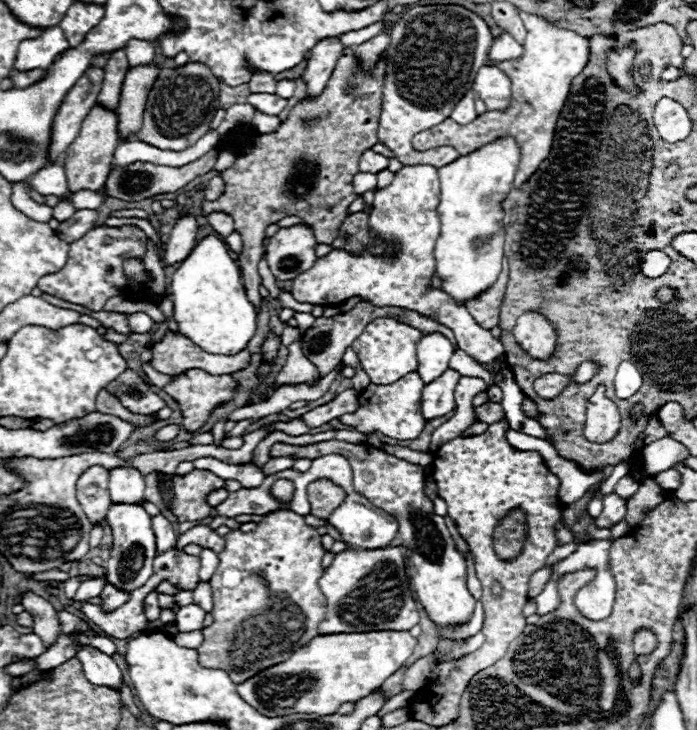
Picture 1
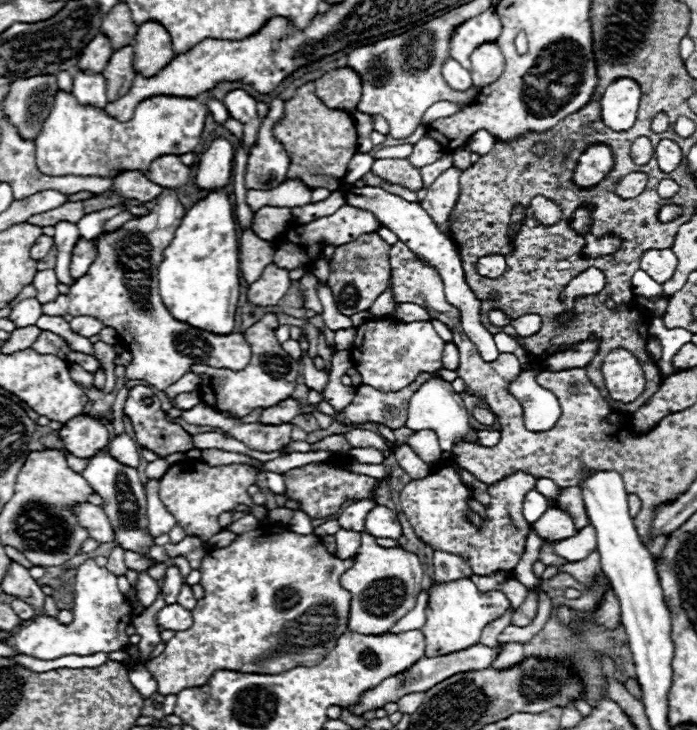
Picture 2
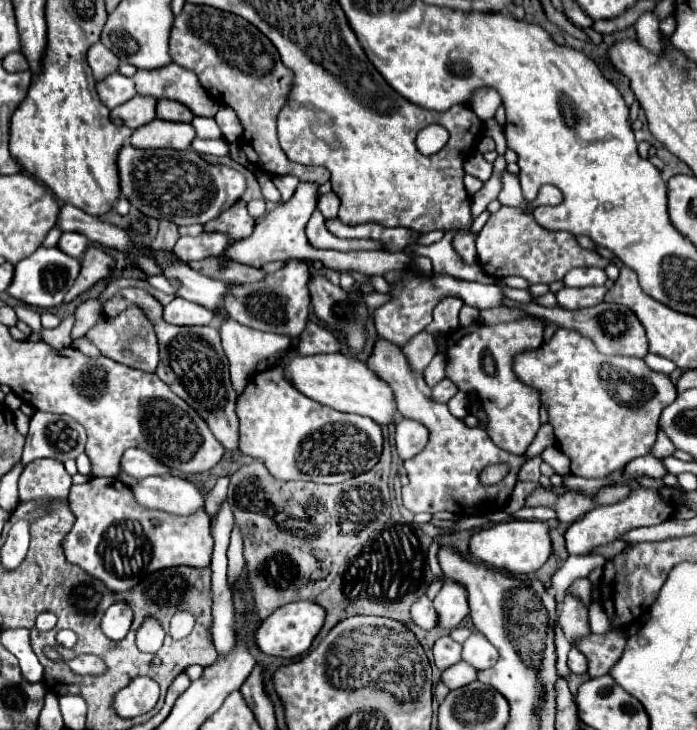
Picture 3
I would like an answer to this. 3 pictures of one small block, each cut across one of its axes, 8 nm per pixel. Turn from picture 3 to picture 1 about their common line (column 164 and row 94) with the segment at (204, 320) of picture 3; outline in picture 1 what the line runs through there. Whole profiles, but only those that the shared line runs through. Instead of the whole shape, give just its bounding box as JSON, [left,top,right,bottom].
[302,38,344,98]

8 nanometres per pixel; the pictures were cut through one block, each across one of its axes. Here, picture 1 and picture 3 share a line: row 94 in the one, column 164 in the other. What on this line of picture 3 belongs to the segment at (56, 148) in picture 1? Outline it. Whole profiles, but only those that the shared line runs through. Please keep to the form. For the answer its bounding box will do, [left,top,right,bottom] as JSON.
[134,62,218,116]

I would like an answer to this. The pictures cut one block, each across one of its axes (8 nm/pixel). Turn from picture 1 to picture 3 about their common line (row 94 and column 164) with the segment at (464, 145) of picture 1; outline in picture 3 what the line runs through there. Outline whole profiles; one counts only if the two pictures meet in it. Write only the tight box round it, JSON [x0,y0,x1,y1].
[64,478,214,592]

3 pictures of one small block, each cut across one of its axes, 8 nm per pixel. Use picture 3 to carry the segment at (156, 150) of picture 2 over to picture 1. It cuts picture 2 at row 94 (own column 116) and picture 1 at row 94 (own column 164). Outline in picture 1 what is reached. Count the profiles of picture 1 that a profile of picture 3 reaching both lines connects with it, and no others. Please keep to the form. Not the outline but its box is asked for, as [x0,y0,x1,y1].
[138,62,220,150]

